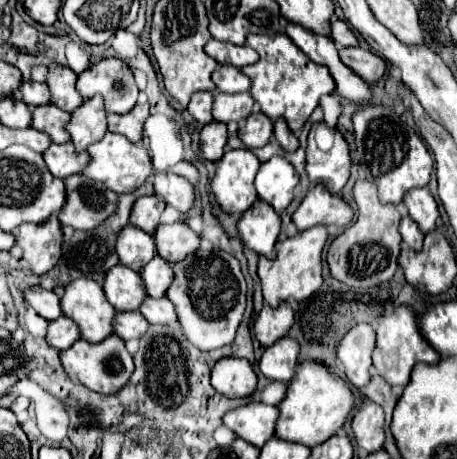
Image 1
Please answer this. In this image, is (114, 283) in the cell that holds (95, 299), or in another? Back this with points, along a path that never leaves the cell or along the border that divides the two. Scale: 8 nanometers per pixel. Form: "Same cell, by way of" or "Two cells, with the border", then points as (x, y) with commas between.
Two cells, with the border (103, 284), (106, 297), (108, 298), (108, 301), (117, 309), (117, 312)

